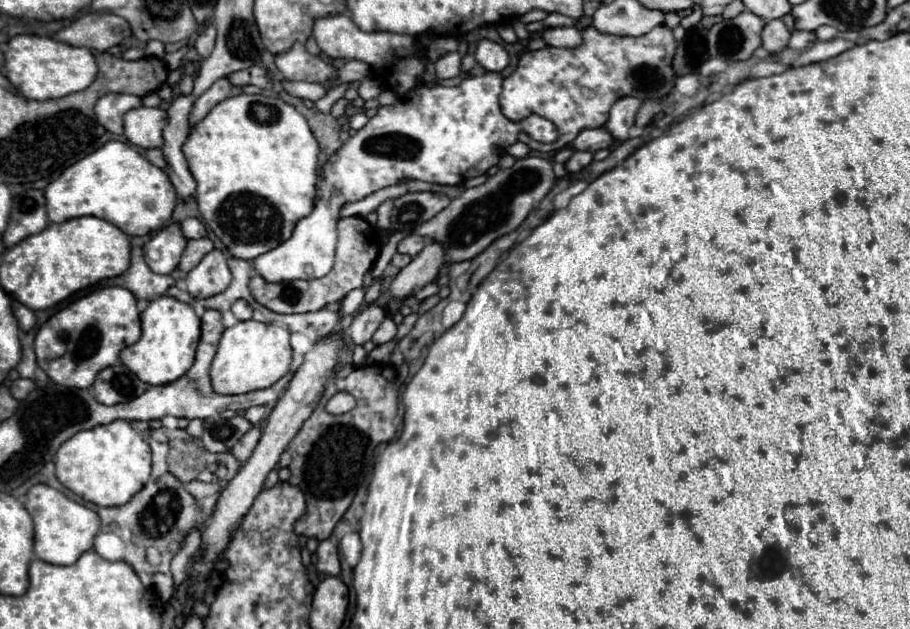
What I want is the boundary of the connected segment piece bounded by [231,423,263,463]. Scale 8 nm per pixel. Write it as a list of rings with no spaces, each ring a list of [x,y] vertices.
[[[257,423],[257,425],[253,425],[239,441],[237,441],[237,447],[233,447],[233,455],[235,455],[235,459],[239,461],[239,463],[245,463],[249,457],[251,457],[251,453],[253,453],[253,449],[255,449],[255,445],[257,445],[257,441],[259,441],[259,437],[261,437],[261,429],[263,429],[263,425],[261,423]]]

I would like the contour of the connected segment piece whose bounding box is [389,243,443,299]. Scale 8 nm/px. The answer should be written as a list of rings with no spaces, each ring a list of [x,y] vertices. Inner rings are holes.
[[[427,243],[419,255],[403,267],[389,285],[391,299],[403,299],[415,295],[425,285],[433,283],[443,265],[443,247],[439,243]]]

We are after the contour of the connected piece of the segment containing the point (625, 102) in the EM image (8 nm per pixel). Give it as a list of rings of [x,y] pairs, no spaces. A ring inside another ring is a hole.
[[[621,97],[609,111],[609,119],[603,125],[613,139],[617,141],[627,141],[629,139],[629,129],[635,123],[635,115],[641,107],[641,101],[635,97]]]

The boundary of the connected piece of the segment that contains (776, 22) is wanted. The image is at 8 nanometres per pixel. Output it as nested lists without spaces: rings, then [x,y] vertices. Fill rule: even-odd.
[[[773,19],[769,23],[765,23],[763,31],[761,31],[761,39],[763,39],[763,49],[767,49],[769,53],[779,53],[787,47],[789,43],[789,29],[785,27],[783,19]]]

